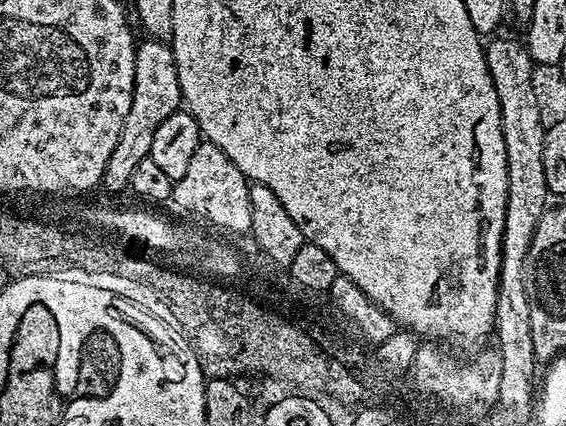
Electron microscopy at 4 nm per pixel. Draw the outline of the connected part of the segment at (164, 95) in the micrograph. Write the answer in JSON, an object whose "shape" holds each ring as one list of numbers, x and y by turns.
{"shape":[[146,38,143,41,143,44,141,41,134,50,132,106,128,106,124,126,120,126,120,138,116,142,116,150,112,150,112,158,108,158,108,166,102,175,102,184,110,192,125,193,129,189,136,165,150,156,152,138,156,138,156,130,160,130,164,118,168,118,183,107,174,49,165,40]]}

